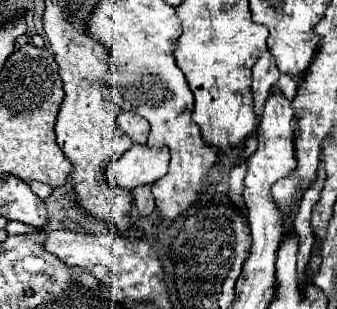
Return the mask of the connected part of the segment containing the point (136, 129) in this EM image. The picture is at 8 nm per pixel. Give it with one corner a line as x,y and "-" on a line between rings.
126,111
118,115
118,127
134,141
134,143
144,143
144,139
148,137
148,121
144,117
140,117
138,113

